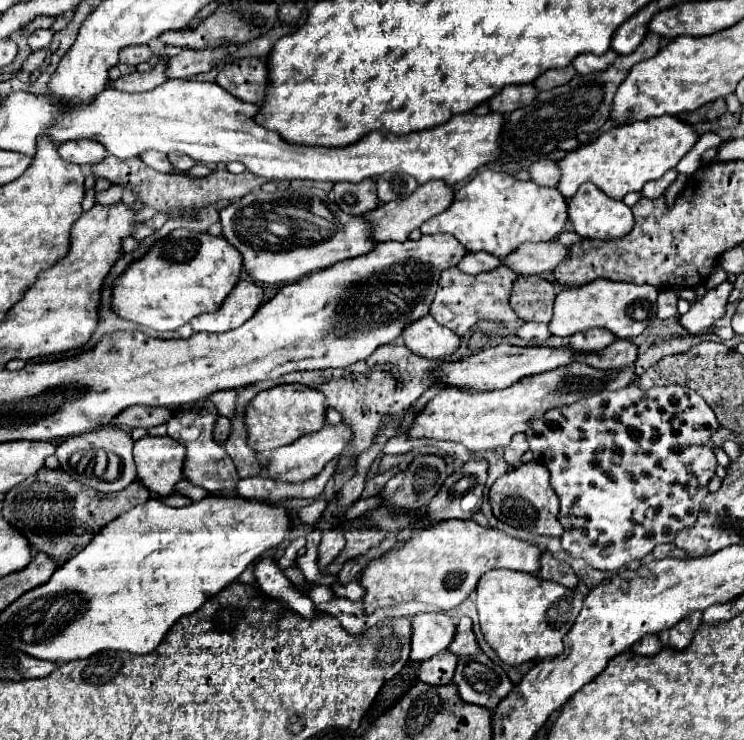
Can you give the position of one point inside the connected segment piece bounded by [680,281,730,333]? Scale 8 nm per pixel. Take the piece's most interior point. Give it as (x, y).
(703, 313)

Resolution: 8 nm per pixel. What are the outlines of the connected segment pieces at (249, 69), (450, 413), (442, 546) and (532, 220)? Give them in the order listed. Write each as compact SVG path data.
M256 57L234 59L222 67L216 83L236 99L246 103L262 103L266 89L266 61Z
M574 361L566 367L556 367L548 373L538 373L520 379L506 389L494 391L456 391L456 387L442 389L404 431L408 439L440 439L464 445L468 451L506 447L514 433L524 433L532 419L538 419L552 407L576 403L582 397L600 393L604 389L622 389L632 383L632 367L618 373L604 373L586 363Z
M448 519L436 527L420 531L414 539L388 551L364 569L360 579L360 585L366 589L364 609L366 613L374 613L378 607L420 601L448 611L468 599L486 571L504 567L538 573L540 555L542 551L536 545L514 539L500 529L488 529L474 521Z
M480 171L468 185L454 193L454 203L428 219L420 229L424 235L450 233L468 251L486 251L496 257L510 255L522 243L552 241L562 233L568 219L566 199L554 187L542 187L532 181L518 181L508 173Z

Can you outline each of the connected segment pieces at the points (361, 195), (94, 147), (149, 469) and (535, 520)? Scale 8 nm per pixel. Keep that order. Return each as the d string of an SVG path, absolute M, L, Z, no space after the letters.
M374 179L360 183L334 183L334 201L348 215L364 215L378 207Z
M92 139L62 143L58 153L68 163L76 163L76 165L96 165L106 157L104 147L100 147L100 143L92 143Z
M146 435L134 443L134 461L136 461L138 477L150 491L158 493L160 497L174 493L176 483L182 479L184 459L186 459L186 447L168 435L164 437Z
M536 461L514 467L510 473L500 477L490 487L488 499L492 505L494 517L510 527L526 529L526 531L532 531L538 535L552 535L552 537L562 535L562 527L558 521L558 495L550 487L548 469Z

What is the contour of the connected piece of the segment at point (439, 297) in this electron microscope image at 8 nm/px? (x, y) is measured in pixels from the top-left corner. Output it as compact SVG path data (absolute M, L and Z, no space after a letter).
M458 267L444 269L438 281L438 291L434 297L434 303L430 307L430 315L434 321L442 327L448 327L456 331L458 335L468 335L470 329L478 323L478 319L500 319L508 325L510 331L516 331L516 327L522 325L522 321L514 315L508 299L512 293L512 285L516 281L518 273L514 273L508 267L496 267L492 271L480 273L480 275L466 275Z

